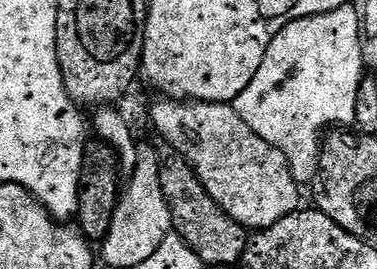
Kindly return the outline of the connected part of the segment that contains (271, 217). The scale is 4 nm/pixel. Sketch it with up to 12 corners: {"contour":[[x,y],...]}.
{"contour":[[160,100],[157,138],[238,224],[302,205],[273,148],[224,102]]}

